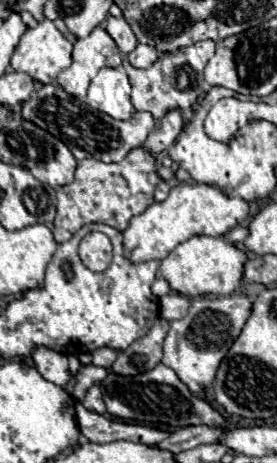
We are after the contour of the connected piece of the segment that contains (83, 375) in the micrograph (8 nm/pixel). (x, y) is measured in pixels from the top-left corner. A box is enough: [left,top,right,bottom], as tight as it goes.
[72,365,108,401]

